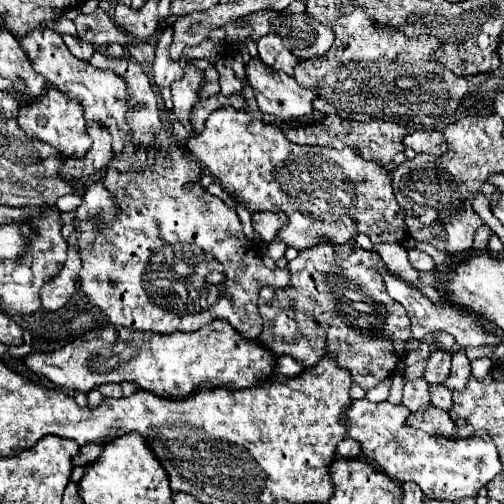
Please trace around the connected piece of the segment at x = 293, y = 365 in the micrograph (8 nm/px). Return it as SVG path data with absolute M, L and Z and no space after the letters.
M280 355L276 357L276 369L274 375L284 375L284 377L296 377L298 373L302 373L304 367L300 363L296 363L292 357L288 355Z

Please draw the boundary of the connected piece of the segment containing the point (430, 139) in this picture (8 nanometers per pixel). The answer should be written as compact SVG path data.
M422 129L422 131L414 131L410 135L404 137L404 145L414 149L416 153L430 153L430 155L442 155L446 151L446 141L442 139L440 131L430 131L430 129Z

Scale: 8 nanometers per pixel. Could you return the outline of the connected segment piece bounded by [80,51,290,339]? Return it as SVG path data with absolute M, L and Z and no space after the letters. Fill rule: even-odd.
M98 51L88 63L98 69L112 69L126 79L132 103L142 103L144 107L128 113L132 131L134 135L144 135L146 153L148 143L158 151L154 165L138 173L132 169L134 159L130 155L108 165L112 171L106 173L104 183L118 197L122 213L118 221L100 231L90 221L80 225L80 289L116 327L174 333L196 331L214 319L224 319L242 337L256 339L262 331L258 291L262 285L288 285L288 269L264 267L260 249L244 237L236 211L200 187L196 181L196 175L200 175L196 159L172 139L158 119L156 93L144 69L128 57L114 59ZM186 183L194 183L190 191L184 191Z

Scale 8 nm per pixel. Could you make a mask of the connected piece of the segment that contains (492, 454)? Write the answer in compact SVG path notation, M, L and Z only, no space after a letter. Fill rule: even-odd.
M360 399L360 401L354 401L348 409L348 435L350 435L350 439L358 441L362 445L362 453L368 459L372 459L380 469L384 469L388 473L388 477L392 477L394 481L400 481L400 483L414 481L424 491L424 495L428 499L458 501L464 497L476 497L478 491L488 481L492 481L496 477L496 473L502 469L500 461L498 461L496 447L486 433L476 433L470 439L448 441L448 439L442 439L438 435L428 435L420 429L412 429L410 425L406 425L408 415L412 415L412 411L408 411L404 405L392 405L390 401L372 403L368 399Z

